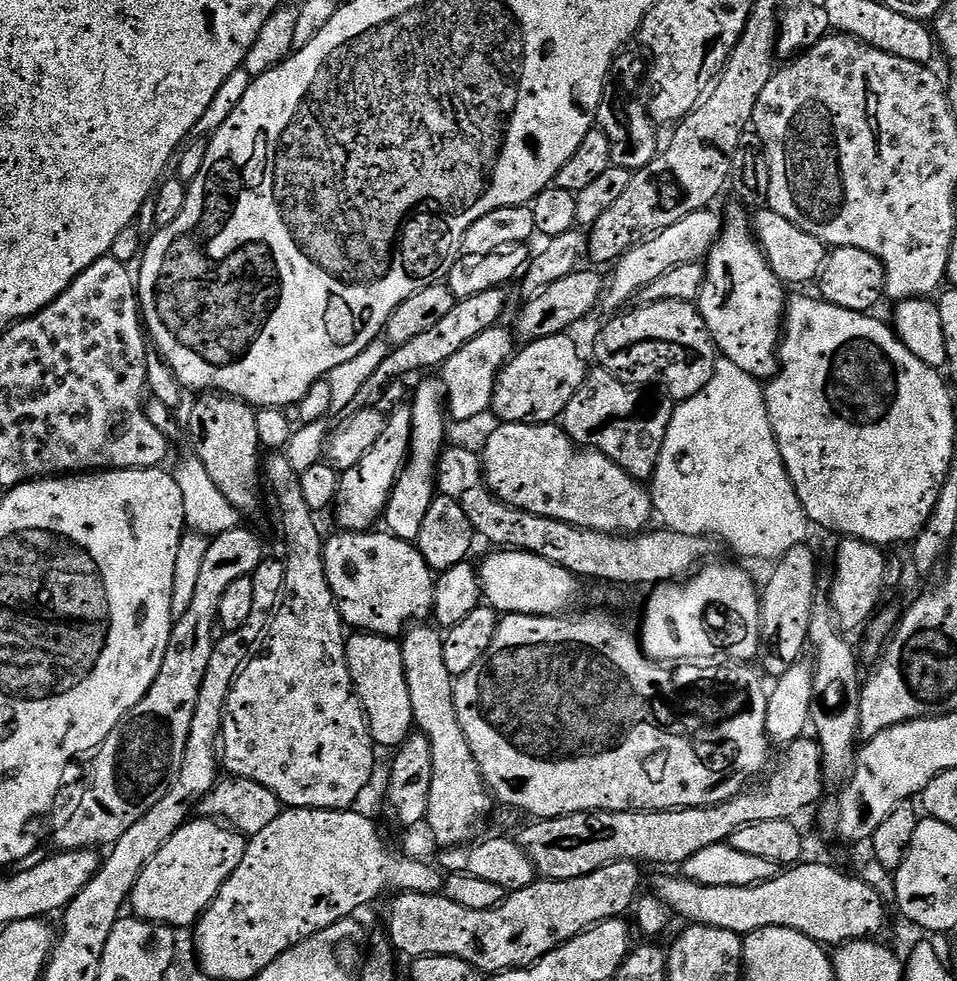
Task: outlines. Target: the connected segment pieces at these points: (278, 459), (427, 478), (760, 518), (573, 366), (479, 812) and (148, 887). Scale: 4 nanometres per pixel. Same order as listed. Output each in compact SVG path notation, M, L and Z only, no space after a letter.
M284 454L269 456L272 457L263 461L262 476L267 491L269 488L276 495L276 504L280 507L286 582L280 592L280 607L266 633L268 649L253 655L236 675L230 690L224 711L222 768L225 773L262 782L262 786L274 790L281 805L288 808L342 812L351 809L355 805L352 803L367 790L376 768L377 749L372 743L368 719L356 697L346 662L346 625L326 578L325 537L320 536L312 508L306 506L300 474L290 466Z
M439 379L424 380L410 398L413 412L412 437L409 442L407 461L396 477L392 494L385 504L382 524L392 535L409 542L418 538L418 530L422 530L422 521L430 510L430 502L438 495L436 474L440 467L440 455L444 453L448 436L450 417L446 411L448 398L444 394L444 386Z
M717 359L714 374L702 391L673 407L650 491L659 523L671 532L725 540L740 556L775 562L786 554L786 550L794 550L794 546L809 539L810 521L782 462L770 426L770 414L766 414L764 389L761 381L734 366L734 362Z
M561 334L535 340L533 344L524 344L521 352L519 349L504 365L504 369L496 379L490 409L491 415L497 416L497 421L506 424L550 424L563 417L570 398L574 398L586 375L584 360L580 357L580 348L570 337L571 335Z
M420 622L403 633L400 640L402 666L406 670L406 686L410 689L415 727L430 742L430 755L434 758L427 820L441 849L457 848L460 844L471 844L477 839L476 831L494 805L494 797L488 791L488 785L478 770L474 750L470 750L470 742L466 742L466 734L458 722L454 702L456 686L450 670L446 670L446 657L442 655L444 637L441 629L428 626Z
M189 819L188 823L180 827L178 834L174 834L174 838L170 838L170 842L166 842L166 846L162 846L162 850L158 850L154 858L150 858L146 870L142 870L130 897L130 908L136 911L133 913L139 919L148 920L151 924L166 924L177 930L191 929L201 914L212 905L226 878L230 878L230 874L238 870L238 862L242 862L247 849L248 840L235 828L229 828L218 820Z

